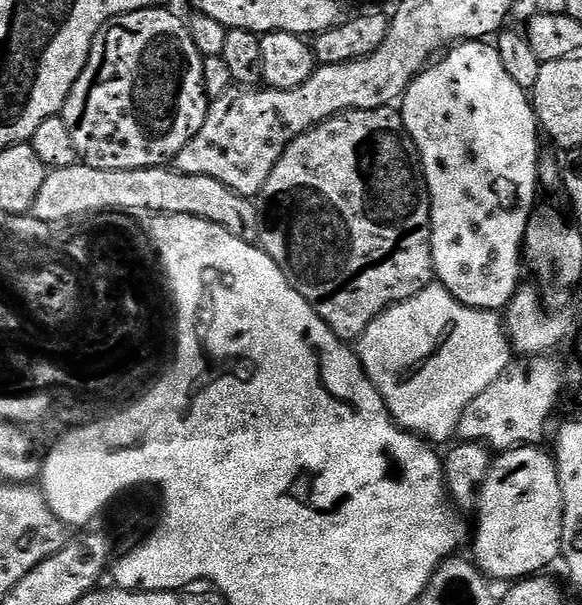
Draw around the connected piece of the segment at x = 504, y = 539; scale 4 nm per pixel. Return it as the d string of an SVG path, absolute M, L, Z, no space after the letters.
M518 446L515 450L506 450L498 453L493 459L493 467L487 476L487 480L481 489L481 498L477 501L477 509L475 517L477 517L477 535L472 535L471 546L473 542L473 554L471 553L472 561L475 563L478 570L490 579L509 578L508 580L520 580L523 578L531 578L540 575L553 561L562 557L561 541L563 540L563 492L559 488L559 472L557 471L557 460L552 453L549 454L545 448L537 446Z

